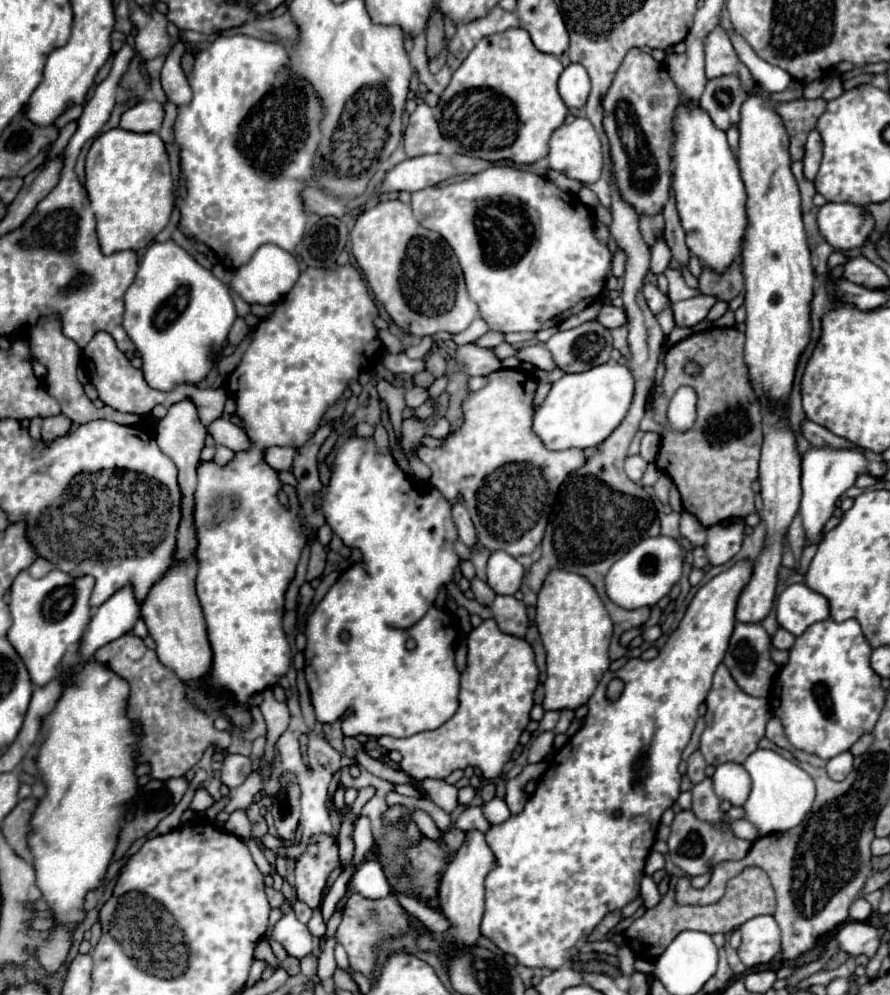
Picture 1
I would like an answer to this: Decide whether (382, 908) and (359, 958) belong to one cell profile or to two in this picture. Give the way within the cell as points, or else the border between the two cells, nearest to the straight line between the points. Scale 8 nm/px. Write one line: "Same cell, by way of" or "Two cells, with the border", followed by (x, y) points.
Same cell, by way of (367, 930)

